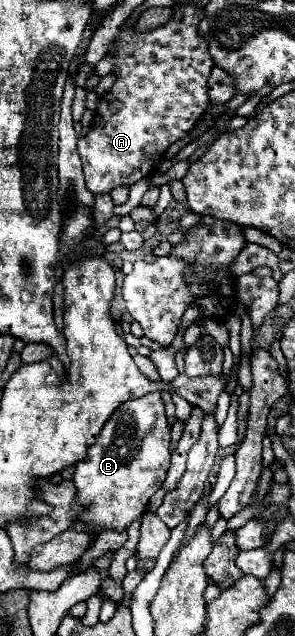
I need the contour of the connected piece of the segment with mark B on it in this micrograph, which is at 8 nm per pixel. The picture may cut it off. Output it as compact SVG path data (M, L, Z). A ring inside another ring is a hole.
M160 392L128 400L114 410L106 420L98 442L92 444L88 456L76 464L74 474L76 500L80 500L80 506L88 516L86 532L92 534L92 540L106 530L126 532L126 528L146 512L150 498L164 482L170 468L170 456L170 422Z

